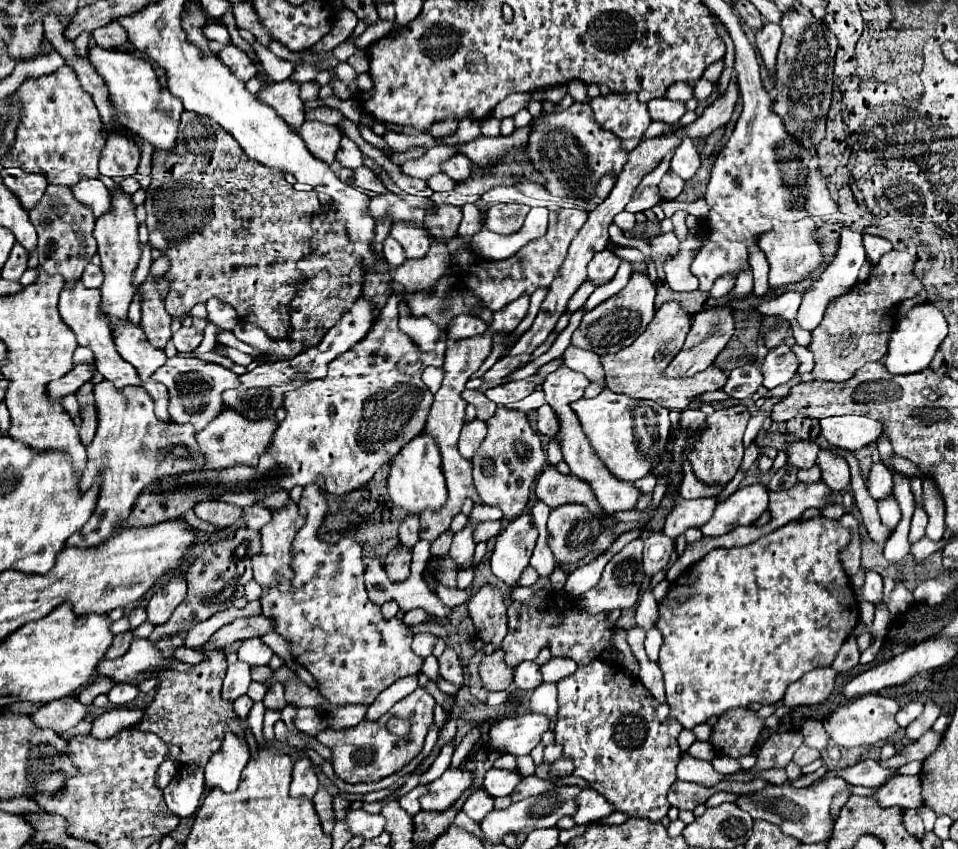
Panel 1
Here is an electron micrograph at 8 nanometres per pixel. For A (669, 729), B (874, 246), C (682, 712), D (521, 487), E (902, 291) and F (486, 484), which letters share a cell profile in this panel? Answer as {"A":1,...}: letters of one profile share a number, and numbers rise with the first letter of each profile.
{"A":1,"B":2,"C":3,"D":4,"E":5,"F":4}

